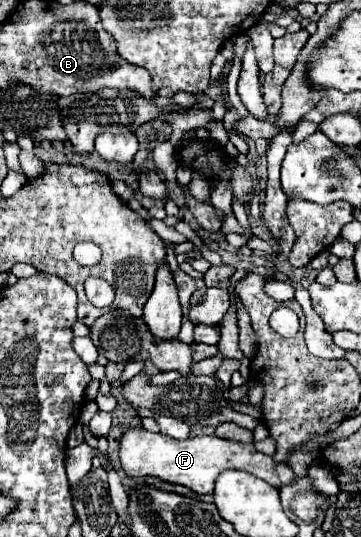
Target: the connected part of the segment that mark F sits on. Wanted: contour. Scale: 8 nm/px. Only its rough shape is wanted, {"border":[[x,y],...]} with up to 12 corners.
{"border":[[129,428],[119,460],[153,476],[211,494],[229,468],[275,488],[295,480],[285,462],[219,436],[175,440]]}

